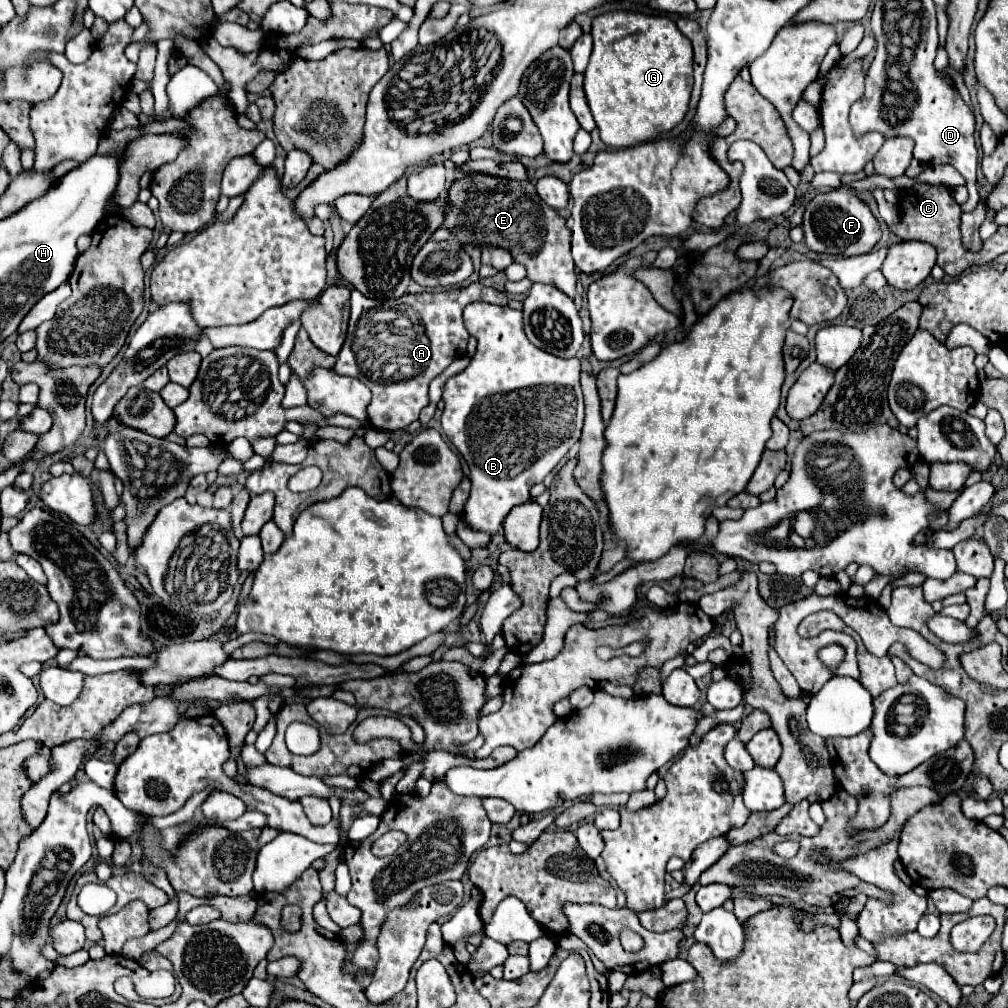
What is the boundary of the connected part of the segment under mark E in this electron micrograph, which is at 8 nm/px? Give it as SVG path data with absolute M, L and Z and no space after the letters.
M466 175L452 183L450 187L450 205L446 209L444 227L454 233L454 241L458 243L474 243L474 245L498 245L512 253L516 263L522 263L528 269L528 279L532 283L546 283L564 291L570 299L576 295L576 271L570 257L570 229L566 227L566 219L560 217L552 207L544 205L544 201L536 195L534 185L526 181L510 181L496 179L490 175Z

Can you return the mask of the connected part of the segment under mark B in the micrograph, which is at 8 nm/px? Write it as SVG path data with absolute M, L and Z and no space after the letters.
M484 301L470 303L464 309L464 325L468 333L478 339L478 349L470 365L462 373L450 377L444 385L442 429L449 441L460 443L460 455L470 467L472 491L464 507L464 517L474 529L496 535L510 509L526 503L530 499L530 487L538 481L544 481L544 477L580 439L584 423L580 361L576 357L560 359L534 347L524 335L520 311L510 307Z

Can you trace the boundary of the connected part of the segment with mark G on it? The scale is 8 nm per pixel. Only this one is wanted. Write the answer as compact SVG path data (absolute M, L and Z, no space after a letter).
M610 11L602 13L592 23L594 49L590 55L588 69L584 71L584 91L600 131L600 139L612 149L634 147L640 143L656 141L670 133L688 113L692 95L692 43L680 35L676 23L668 17L652 17L632 11Z

